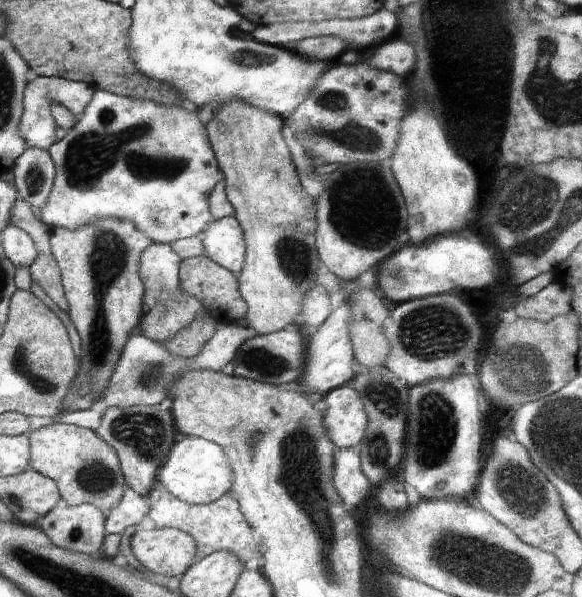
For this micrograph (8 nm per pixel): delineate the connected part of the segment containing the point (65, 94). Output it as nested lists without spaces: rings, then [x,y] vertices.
[[[34,76],[30,78],[27,87],[33,91],[37,87],[49,97],[55,97],[55,103],[64,105],[73,115],[80,116],[85,111],[85,106],[92,98],[93,88],[82,81],[73,81],[61,77]]]

